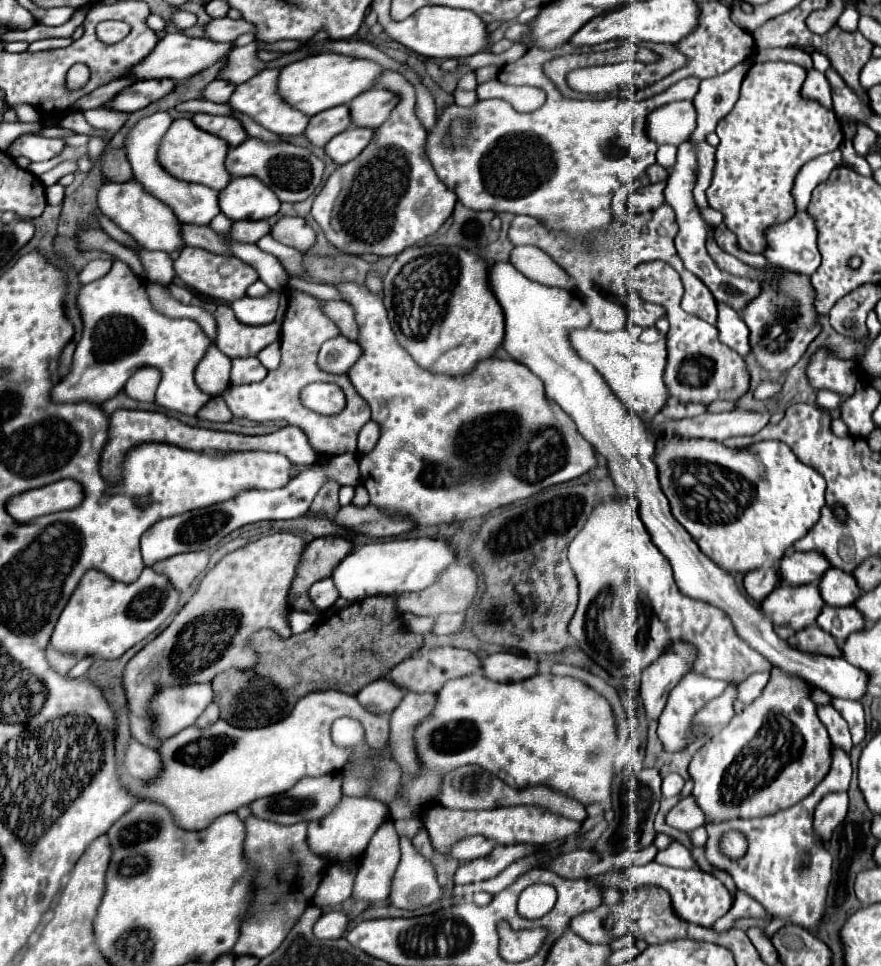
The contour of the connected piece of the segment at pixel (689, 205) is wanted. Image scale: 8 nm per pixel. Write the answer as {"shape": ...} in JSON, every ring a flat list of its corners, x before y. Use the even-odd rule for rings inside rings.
{"shape":[[683,142,677,150,677,164,671,170,671,176,667,180,667,188,665,188,665,200,671,202,675,214,677,214,677,224,679,224,679,232,675,236,675,248,685,264,685,268,689,272,693,272,699,280,703,280,703,284,711,290,711,294,715,296,717,302,723,302,727,306,731,306,735,312,743,312,743,308,755,300,761,294,761,284,753,278,747,276,733,276,725,270,721,270,715,260,707,254,705,248,705,236,709,234,709,224,703,222,703,218,699,216,697,204,693,200,693,178,697,176,697,162,693,158,693,146,689,146,689,142]]}

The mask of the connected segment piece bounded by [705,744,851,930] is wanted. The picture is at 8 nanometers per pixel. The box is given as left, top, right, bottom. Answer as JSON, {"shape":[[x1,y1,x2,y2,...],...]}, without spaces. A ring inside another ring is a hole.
{"shape":[[833,744,831,754,833,764,829,774,799,804,765,818,733,818,721,822,705,822,709,834,705,844,707,862,717,870,725,870,733,878,735,886,739,890,745,890,759,904,763,904,769,914,785,922,803,926,807,930,813,930,821,922,827,886,831,882,831,854,825,842,813,832,813,810,825,794,847,792,851,780,851,760,845,750],[729,828,737,828,749,838,749,854,743,860,725,860,725,856,721,856,719,852,719,838]]}

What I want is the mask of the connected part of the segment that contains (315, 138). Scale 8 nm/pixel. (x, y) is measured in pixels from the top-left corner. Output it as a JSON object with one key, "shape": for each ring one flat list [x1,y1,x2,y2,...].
{"shape":[[335,106,335,108,323,110,315,116,311,116,311,120,305,128,305,136,313,146,323,148,333,136,337,136,339,132,343,132,349,126,351,126,349,108,347,106]]}

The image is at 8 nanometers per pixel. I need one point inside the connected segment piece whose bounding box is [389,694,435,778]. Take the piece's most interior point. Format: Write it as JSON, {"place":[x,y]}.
{"place":[414,706]}

